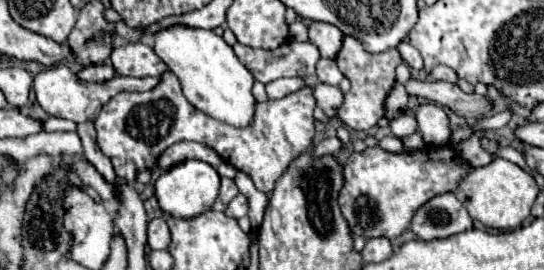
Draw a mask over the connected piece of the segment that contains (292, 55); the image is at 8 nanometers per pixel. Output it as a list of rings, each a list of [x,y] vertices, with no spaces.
[[[286,42],[276,50],[254,50],[244,44],[234,44],[238,60],[252,76],[268,84],[284,76],[314,76],[314,66],[320,60],[320,50],[312,42]]]

